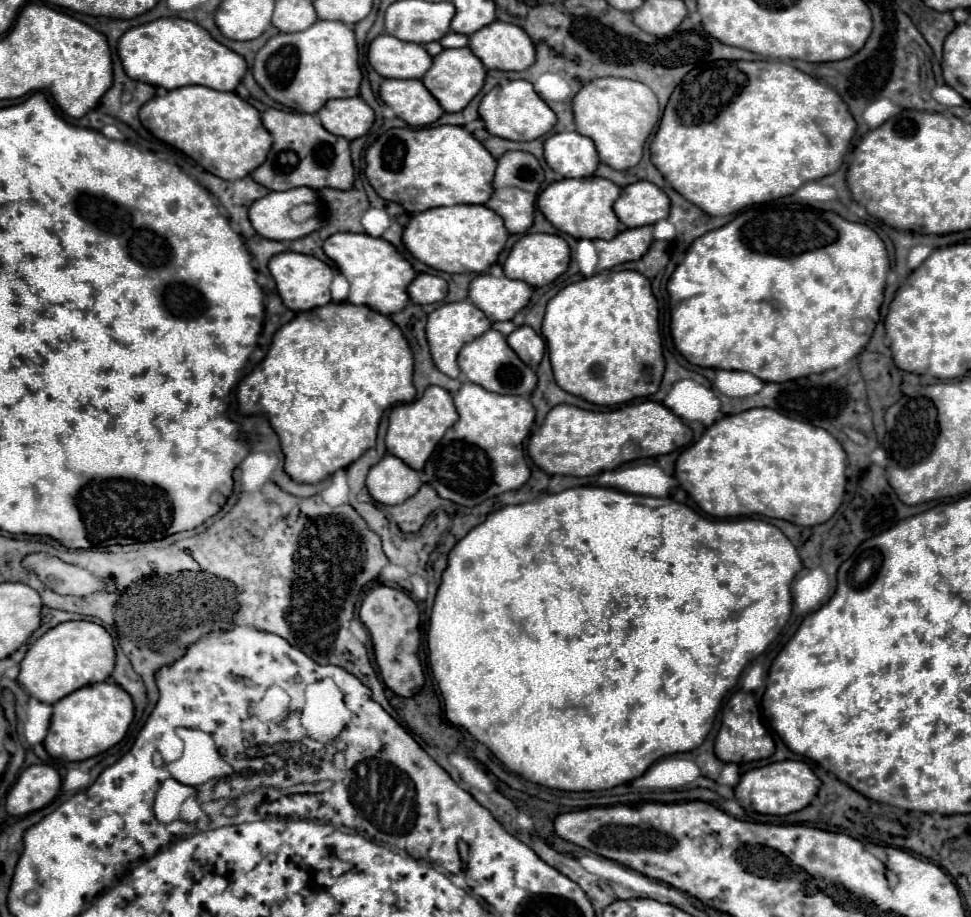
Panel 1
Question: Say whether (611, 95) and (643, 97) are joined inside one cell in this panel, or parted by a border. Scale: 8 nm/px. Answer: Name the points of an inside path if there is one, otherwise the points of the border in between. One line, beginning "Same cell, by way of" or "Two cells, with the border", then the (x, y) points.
Same cell, by way of (625, 103), (635, 97)

